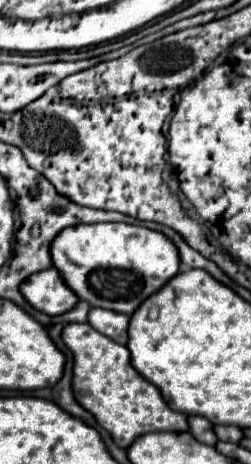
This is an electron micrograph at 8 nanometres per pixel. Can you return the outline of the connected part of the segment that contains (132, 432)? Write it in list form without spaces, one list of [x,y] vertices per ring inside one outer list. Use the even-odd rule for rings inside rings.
[[[70,323],[62,339],[74,353],[74,397],[112,435],[118,447],[130,447],[140,435],[152,431],[188,431],[188,415],[172,411],[156,385],[146,381],[130,363],[130,351],[96,333],[88,323]]]

